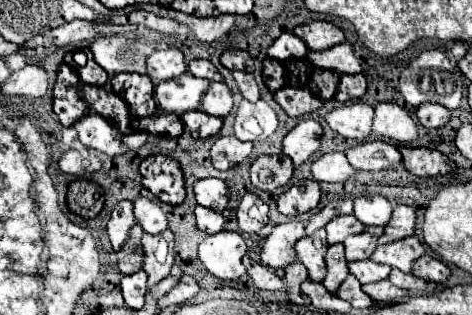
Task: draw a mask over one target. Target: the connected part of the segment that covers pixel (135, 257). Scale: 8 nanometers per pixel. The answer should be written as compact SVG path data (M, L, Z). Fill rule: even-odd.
M134 225L130 229L130 235L126 239L126 243L122 245L122 249L116 253L118 255L118 269L120 273L124 275L130 275L130 273L136 273L142 269L142 261L144 261L144 255L142 255L142 245L140 245L140 239L142 239L142 227Z

